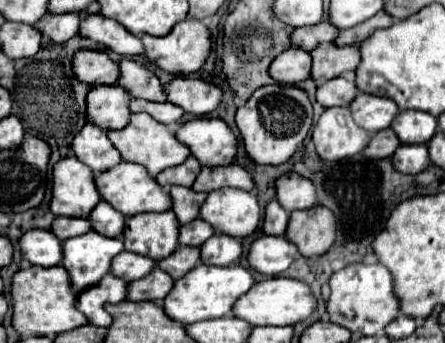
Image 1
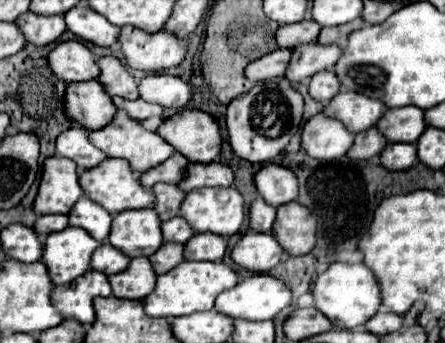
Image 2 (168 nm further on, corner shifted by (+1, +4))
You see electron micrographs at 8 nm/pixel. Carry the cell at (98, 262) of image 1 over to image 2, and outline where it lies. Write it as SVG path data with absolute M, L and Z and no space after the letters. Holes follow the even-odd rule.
M83 228L51 232L43 244L43 264L55 286L69 284L89 270L93 250L101 242L93 240Z

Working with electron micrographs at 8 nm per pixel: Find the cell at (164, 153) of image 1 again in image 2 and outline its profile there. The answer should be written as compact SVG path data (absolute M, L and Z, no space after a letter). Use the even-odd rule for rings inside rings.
M117 110L113 120L105 128L89 132L89 142L93 146L97 146L101 152L105 152L107 156L125 158L135 172L147 172L151 168L155 168L157 164L165 162L175 152L173 146L169 146L157 132L149 132L149 130L141 128L141 124L133 118L129 118L123 110Z

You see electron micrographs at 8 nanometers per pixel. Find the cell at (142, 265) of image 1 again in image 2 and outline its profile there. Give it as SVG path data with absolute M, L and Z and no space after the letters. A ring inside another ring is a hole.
M109 242L101 244L101 248L97 248L97 252L93 252L93 268L97 272L105 272L109 274L117 274L121 270L125 270L129 266L129 258L125 254L121 254L117 248L113 248Z

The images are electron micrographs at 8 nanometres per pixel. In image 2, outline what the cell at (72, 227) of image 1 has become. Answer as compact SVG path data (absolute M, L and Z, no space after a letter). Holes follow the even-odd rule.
M45 214L45 216L39 216L33 230L39 234L39 238L45 238L47 234L51 232L59 232L63 228L69 226L69 220L67 216L61 216L61 214Z

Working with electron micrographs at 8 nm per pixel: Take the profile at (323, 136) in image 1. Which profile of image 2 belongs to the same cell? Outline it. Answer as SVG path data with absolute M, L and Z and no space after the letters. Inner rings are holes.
M317 114L305 122L301 132L301 148L317 160L333 160L345 156L353 144L353 134L333 118Z

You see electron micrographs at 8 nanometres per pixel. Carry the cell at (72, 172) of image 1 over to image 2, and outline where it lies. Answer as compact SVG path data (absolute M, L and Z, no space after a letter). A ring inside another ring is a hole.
M59 156L45 158L39 192L33 202L35 214L69 214L69 208L81 196L83 190L79 186L77 164Z

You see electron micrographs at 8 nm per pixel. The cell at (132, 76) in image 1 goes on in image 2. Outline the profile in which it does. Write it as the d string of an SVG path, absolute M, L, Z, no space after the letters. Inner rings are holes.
M115 56L99 58L97 66L101 68L101 76L97 80L101 84L105 84L105 90L111 96L121 96L121 98L127 98L127 100L139 98L135 78L131 76L129 68L123 66Z

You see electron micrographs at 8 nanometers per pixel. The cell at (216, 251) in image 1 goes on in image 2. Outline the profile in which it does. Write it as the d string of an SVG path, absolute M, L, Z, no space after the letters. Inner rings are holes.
M203 232L203 234L193 234L191 240L185 242L185 260L221 260L227 250L225 238Z

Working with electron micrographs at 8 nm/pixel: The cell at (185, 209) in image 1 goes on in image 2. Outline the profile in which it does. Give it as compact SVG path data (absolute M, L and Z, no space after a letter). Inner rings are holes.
M155 184L151 190L155 194L155 212L159 214L159 218L161 220L175 218L179 214L185 192L171 184Z

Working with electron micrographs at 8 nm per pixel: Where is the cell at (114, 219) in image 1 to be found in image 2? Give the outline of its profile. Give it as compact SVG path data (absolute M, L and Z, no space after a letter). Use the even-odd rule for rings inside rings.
M81 196L81 200L73 204L73 210L67 216L69 226L85 228L95 240L107 240L111 228L111 214L99 204L95 204L91 198Z

